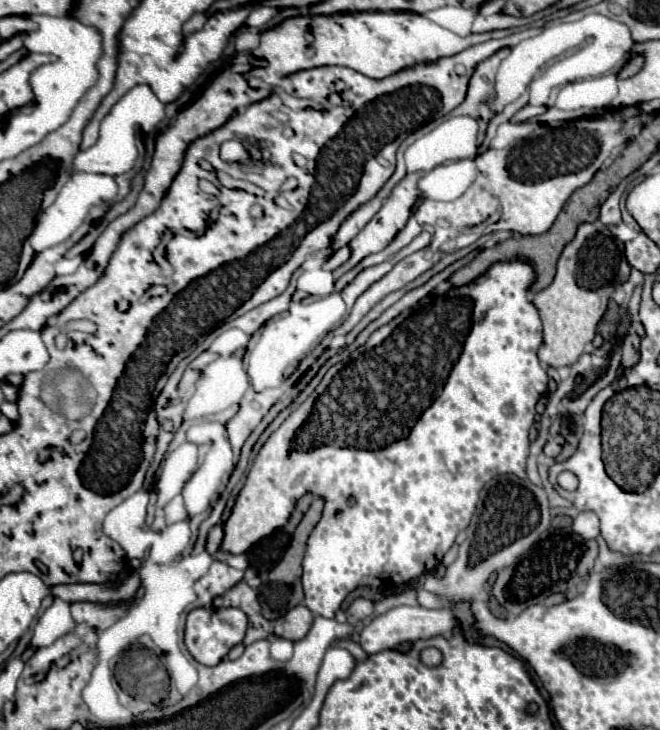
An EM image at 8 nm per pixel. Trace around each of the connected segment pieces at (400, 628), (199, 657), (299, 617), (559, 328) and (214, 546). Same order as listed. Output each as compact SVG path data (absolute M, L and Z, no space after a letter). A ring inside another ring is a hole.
M395 607L379 617L375 617L359 635L359 643L367 653L379 653L385 649L395 649L401 643L407 641L419 641L419 639L429 639L435 637L437 633L441 633L443 637L451 637L453 625L459 625L459 619L453 615L451 609L439 609L439 611L431 611L431 609L423 609L423 607Z
M193 609L187 615L187 627L185 627L185 645L195 661L201 665L217 665L223 661L223 657L243 641L247 631L247 615L241 609Z
M297 605L295 609L287 611L283 617L275 621L275 635L289 641L299 641L311 629L311 621L313 621L313 613L307 607Z
M583 223L571 243L563 249L557 263L557 275L553 283L533 297L533 305L539 311L543 323L543 343L539 347L539 361L553 367L575 363L585 345L593 341L597 323L607 309L607 301L617 287L615 275L623 259L615 237L597 223ZM581 277L581 285L579 285Z
M213 525L211 531L209 531L209 537L207 537L207 551L211 555L215 555L219 551L219 545L223 541L223 525Z

